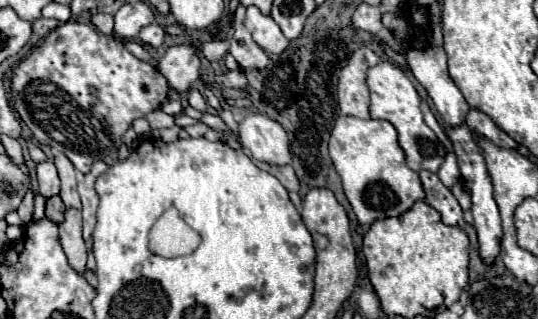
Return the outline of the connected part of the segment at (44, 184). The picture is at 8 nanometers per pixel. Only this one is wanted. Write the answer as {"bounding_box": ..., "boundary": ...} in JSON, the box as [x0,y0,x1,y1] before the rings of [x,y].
{"bounding_box":[35,161,61,199],"boundary":[[[53,161],[39,163],[35,171],[37,171],[37,181],[39,181],[41,195],[43,195],[45,199],[49,199],[49,197],[53,197],[53,195],[59,195],[59,191],[61,191],[61,181],[59,181],[59,175],[57,175],[57,169],[55,169]]]}

